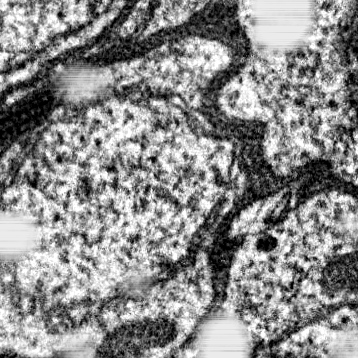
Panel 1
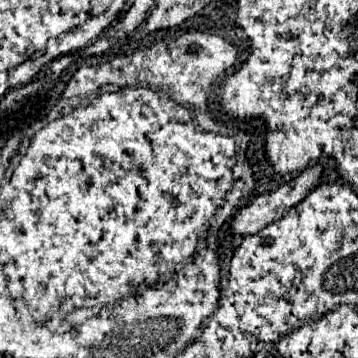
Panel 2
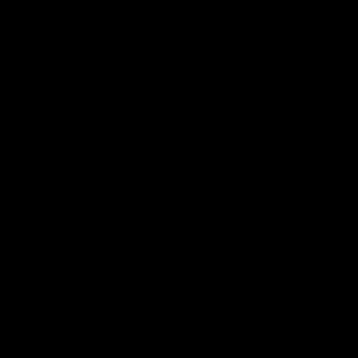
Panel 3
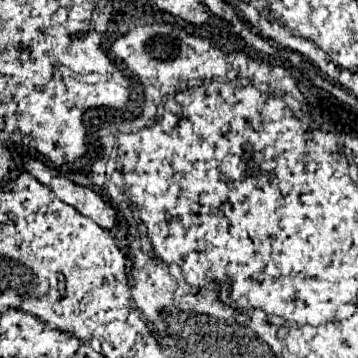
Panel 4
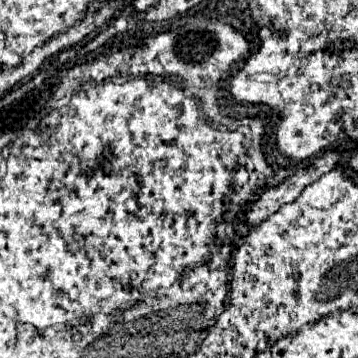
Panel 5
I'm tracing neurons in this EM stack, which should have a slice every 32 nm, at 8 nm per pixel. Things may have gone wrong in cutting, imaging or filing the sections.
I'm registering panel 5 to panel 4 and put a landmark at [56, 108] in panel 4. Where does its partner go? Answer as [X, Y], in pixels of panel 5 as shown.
[301, 108]

